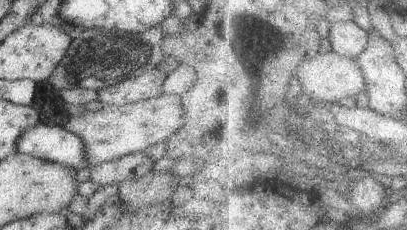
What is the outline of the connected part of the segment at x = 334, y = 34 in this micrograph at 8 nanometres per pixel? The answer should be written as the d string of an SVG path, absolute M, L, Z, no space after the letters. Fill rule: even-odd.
M337 22L331 30L331 40L339 54L357 58L361 50L369 48L370 32L357 22Z

